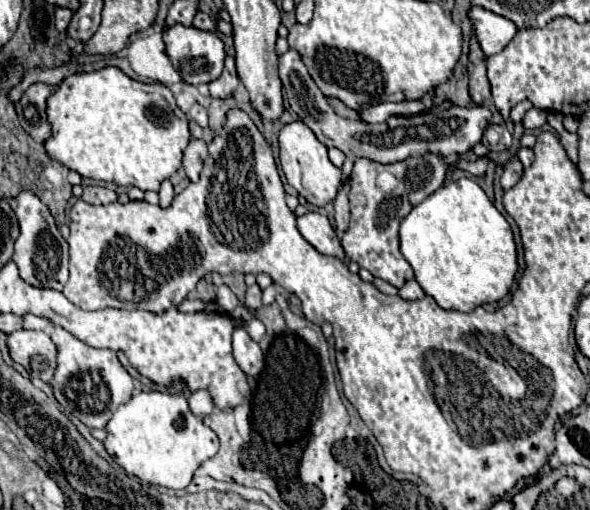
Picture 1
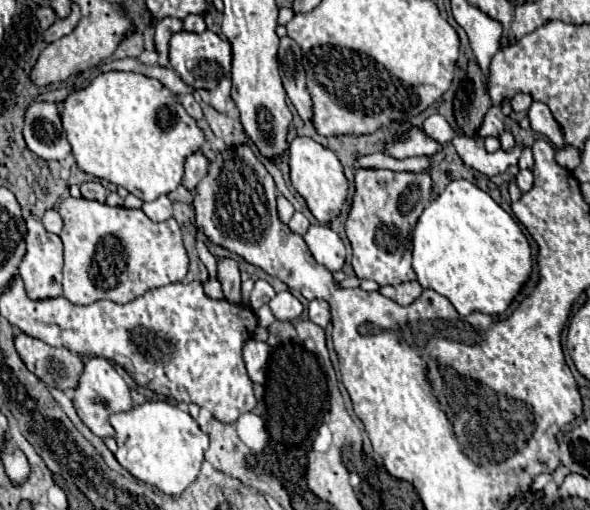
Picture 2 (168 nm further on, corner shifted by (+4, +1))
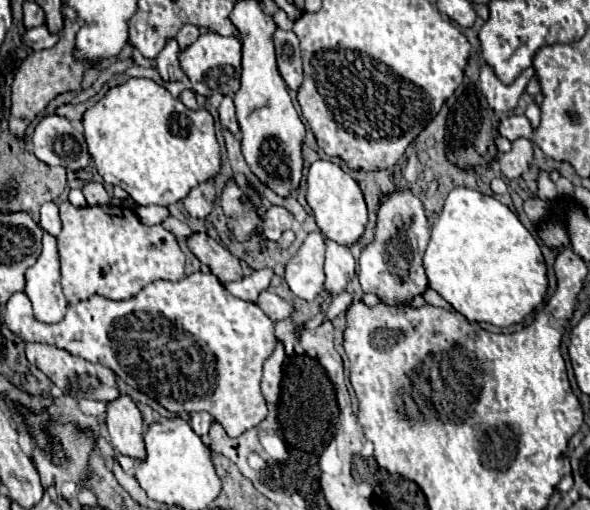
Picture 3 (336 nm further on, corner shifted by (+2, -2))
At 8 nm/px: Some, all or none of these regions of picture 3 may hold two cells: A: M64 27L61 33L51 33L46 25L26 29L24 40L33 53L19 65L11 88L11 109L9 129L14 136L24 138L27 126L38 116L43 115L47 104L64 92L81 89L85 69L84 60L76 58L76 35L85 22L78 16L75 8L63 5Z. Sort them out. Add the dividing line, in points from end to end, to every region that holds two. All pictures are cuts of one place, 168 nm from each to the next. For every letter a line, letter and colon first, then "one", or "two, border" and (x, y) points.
A: two, border (60, 33), (58, 40), (51, 47), (33, 51)

